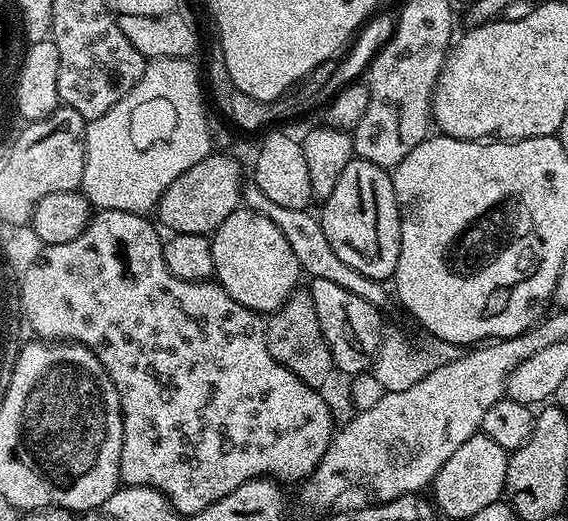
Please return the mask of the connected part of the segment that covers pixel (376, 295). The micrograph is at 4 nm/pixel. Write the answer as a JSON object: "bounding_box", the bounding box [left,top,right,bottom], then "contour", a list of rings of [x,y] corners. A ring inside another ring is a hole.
{"bounding_box":[242,185,390,309],"contour":[[[255,185],[243,188],[242,203],[247,210],[262,213],[262,217],[278,225],[282,237],[290,241],[290,249],[294,249],[294,257],[299,261],[301,272],[305,276],[322,281],[334,281],[334,285],[342,285],[342,289],[350,289],[350,293],[358,293],[362,301],[370,301],[377,309],[383,308],[383,303],[387,301],[388,295],[390,299],[389,288],[387,291],[384,288],[387,286],[381,280],[366,277],[358,273],[358,269],[350,269],[350,265],[346,265],[346,261],[342,261],[342,257],[338,257],[338,253],[330,249],[330,241],[326,241],[326,233],[322,229],[319,218],[311,210],[286,209],[283,205],[270,201],[270,197],[266,197],[266,193],[262,193],[262,189],[258,189]]]}

